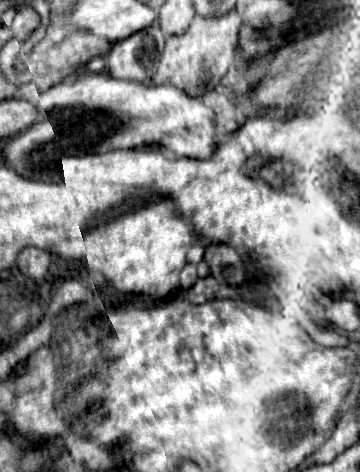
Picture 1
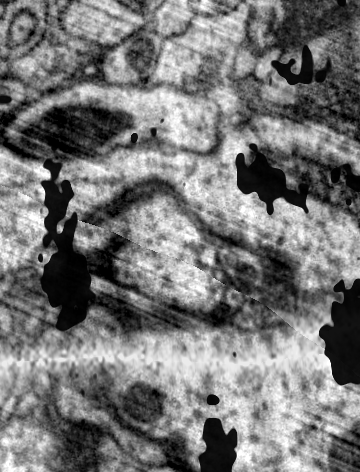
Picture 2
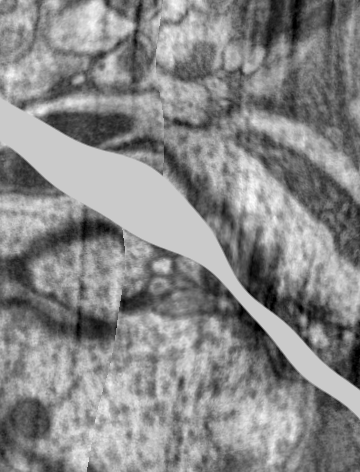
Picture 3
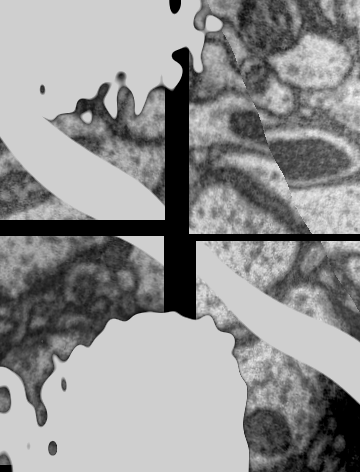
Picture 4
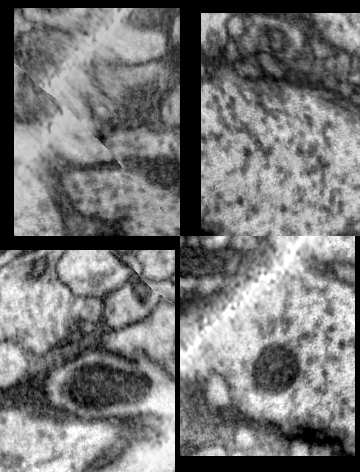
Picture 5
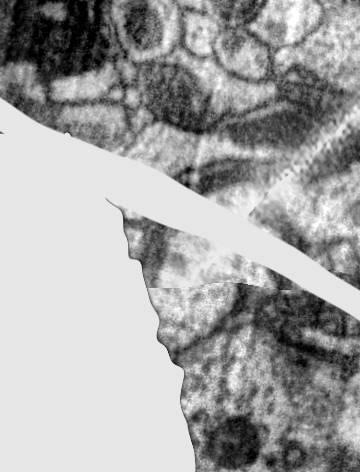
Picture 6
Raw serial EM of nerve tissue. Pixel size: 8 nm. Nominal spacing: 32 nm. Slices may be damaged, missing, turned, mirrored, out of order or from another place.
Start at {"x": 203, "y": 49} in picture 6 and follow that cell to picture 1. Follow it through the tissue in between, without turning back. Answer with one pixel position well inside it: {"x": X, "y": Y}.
{"x": 176, "y": 17}

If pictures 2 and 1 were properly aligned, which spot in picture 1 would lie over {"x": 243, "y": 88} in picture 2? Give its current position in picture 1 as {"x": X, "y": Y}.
{"x": 236, "y": 95}

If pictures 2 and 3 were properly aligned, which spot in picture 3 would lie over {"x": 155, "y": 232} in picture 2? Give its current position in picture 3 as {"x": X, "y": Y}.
{"x": 100, "y": 268}

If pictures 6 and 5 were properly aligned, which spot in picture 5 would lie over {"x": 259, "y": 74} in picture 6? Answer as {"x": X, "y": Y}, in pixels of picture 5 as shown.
{"x": 113, "y": 321}

